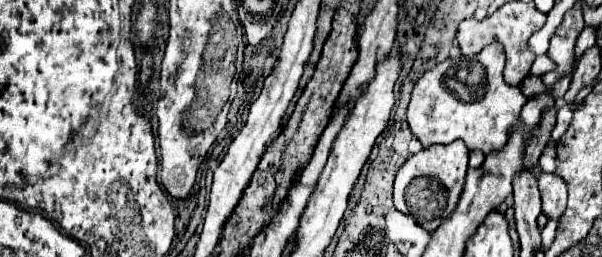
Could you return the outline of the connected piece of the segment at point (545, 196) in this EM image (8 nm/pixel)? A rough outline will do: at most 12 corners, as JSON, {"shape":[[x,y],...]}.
{"shape":[[555,173],[539,175],[543,213],[559,219],[567,185]]}

